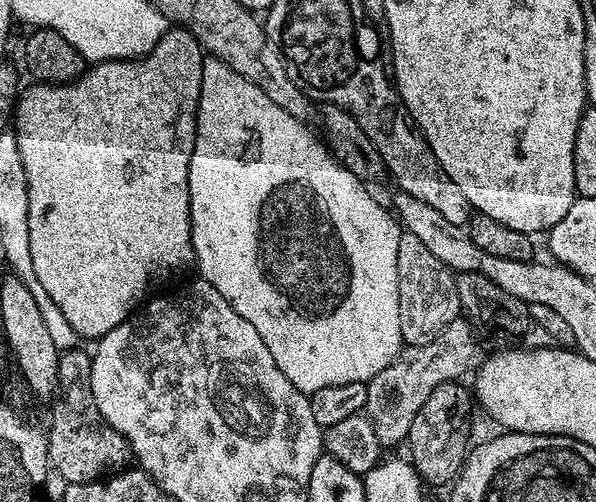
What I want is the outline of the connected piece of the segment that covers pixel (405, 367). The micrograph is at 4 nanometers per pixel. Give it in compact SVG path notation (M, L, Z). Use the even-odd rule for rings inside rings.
M467 320L451 321L441 333L430 339L430 343L413 344L413 349L401 348L400 354L367 382L368 394L364 408L382 447L396 445L399 441L400 444L407 442L410 423L414 423L414 415L418 415L422 403L426 403L430 391L434 391L434 387L442 387L442 383L447 381L460 381L463 373L473 368L476 337L472 333L475 333L473 326Z

